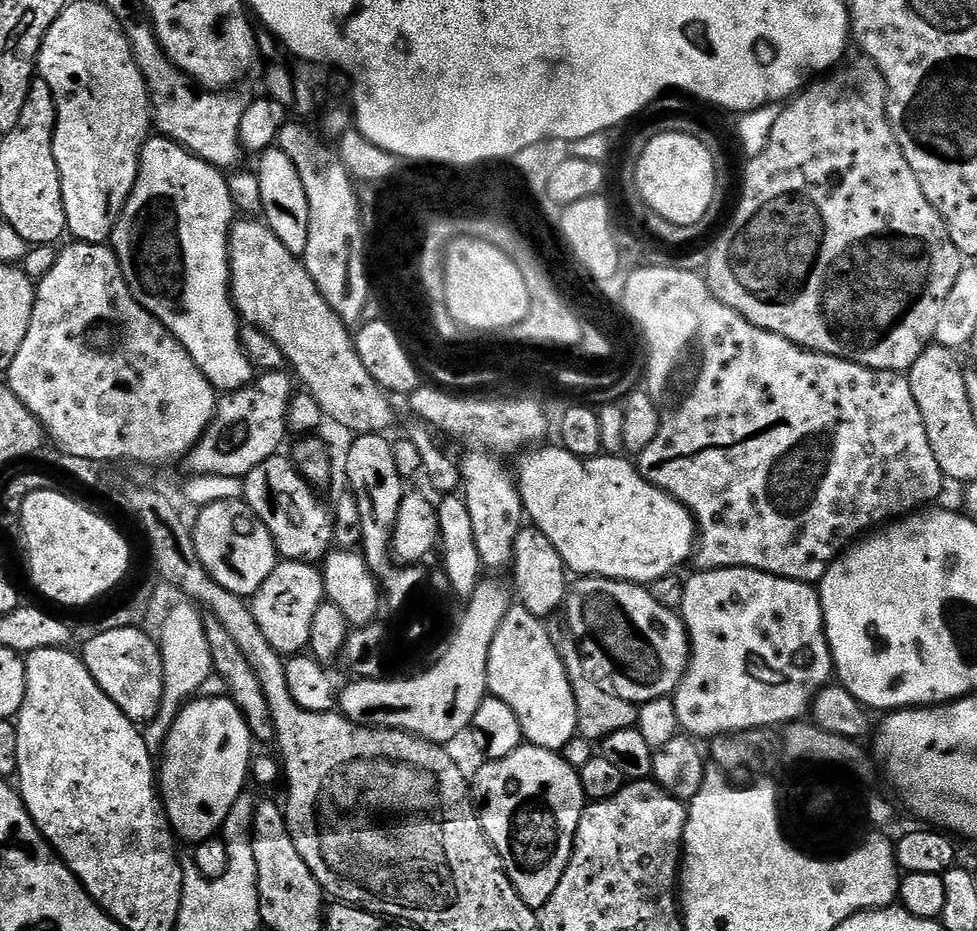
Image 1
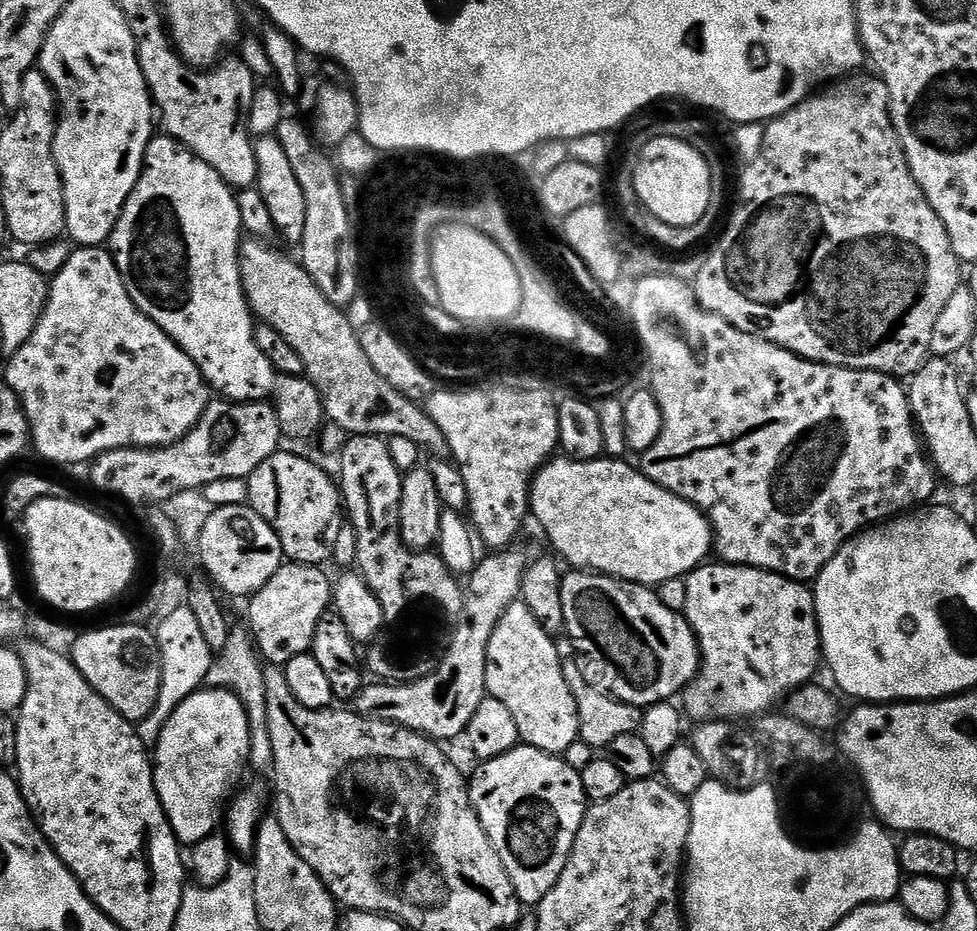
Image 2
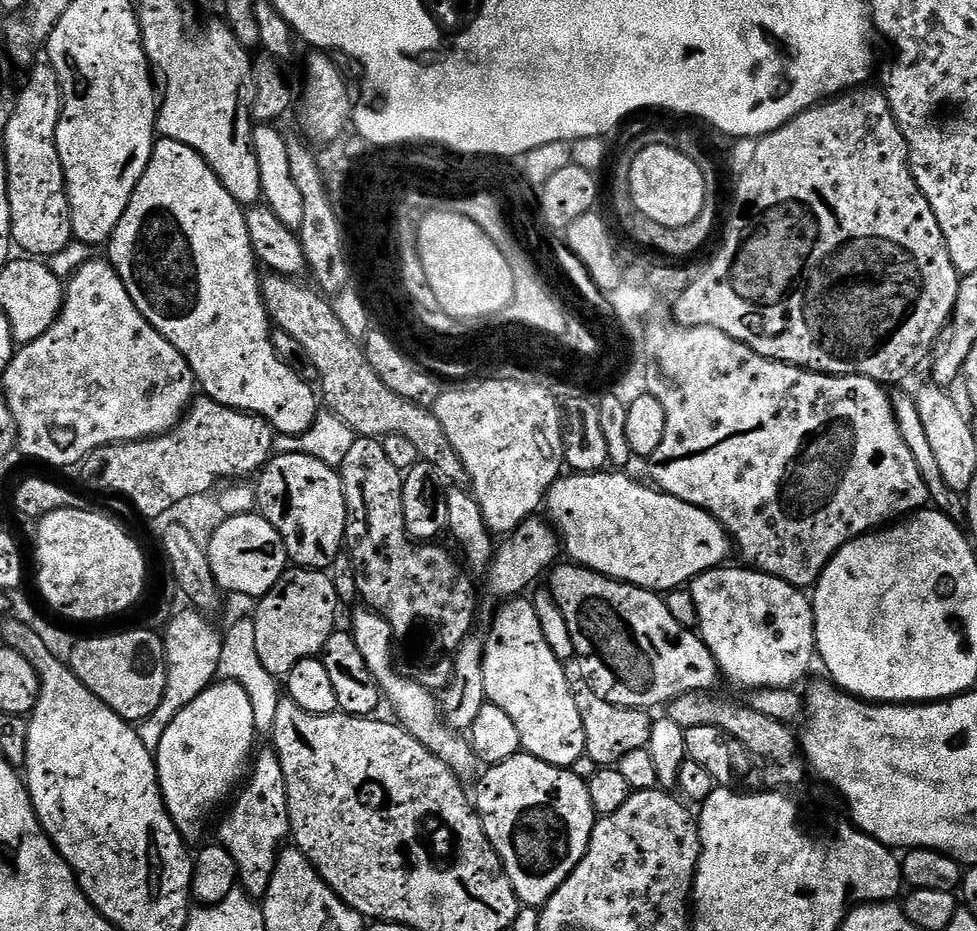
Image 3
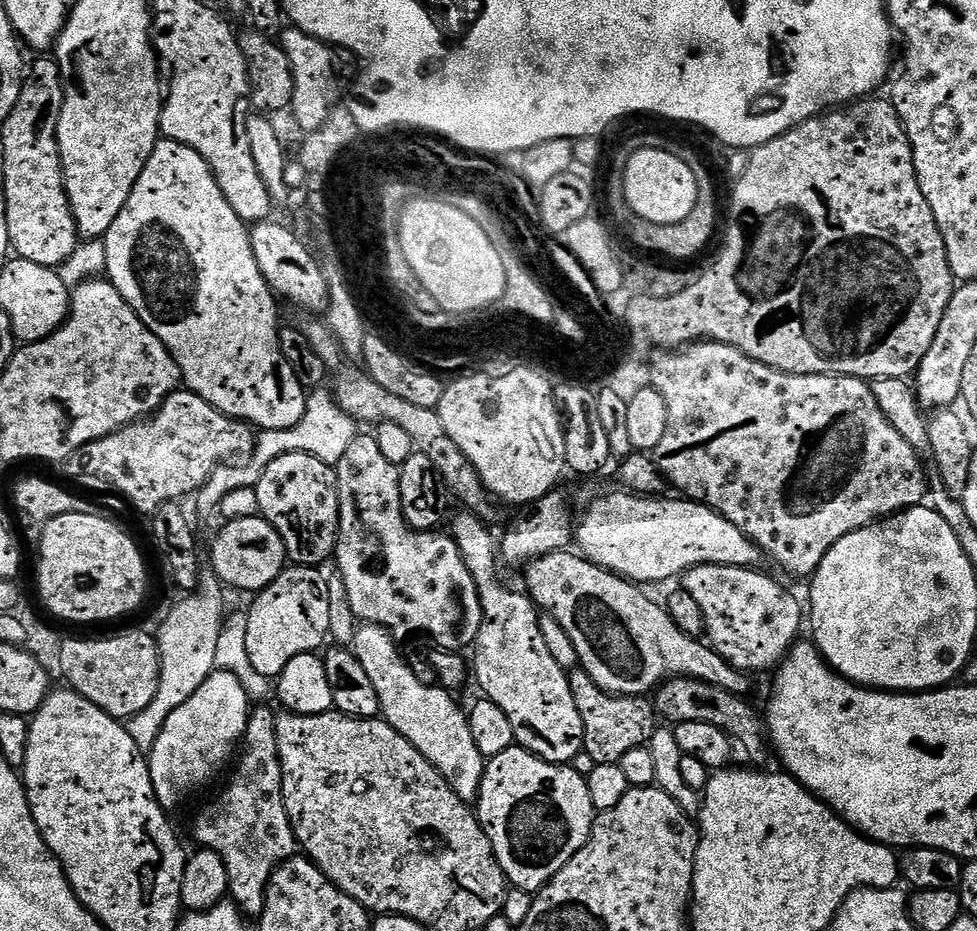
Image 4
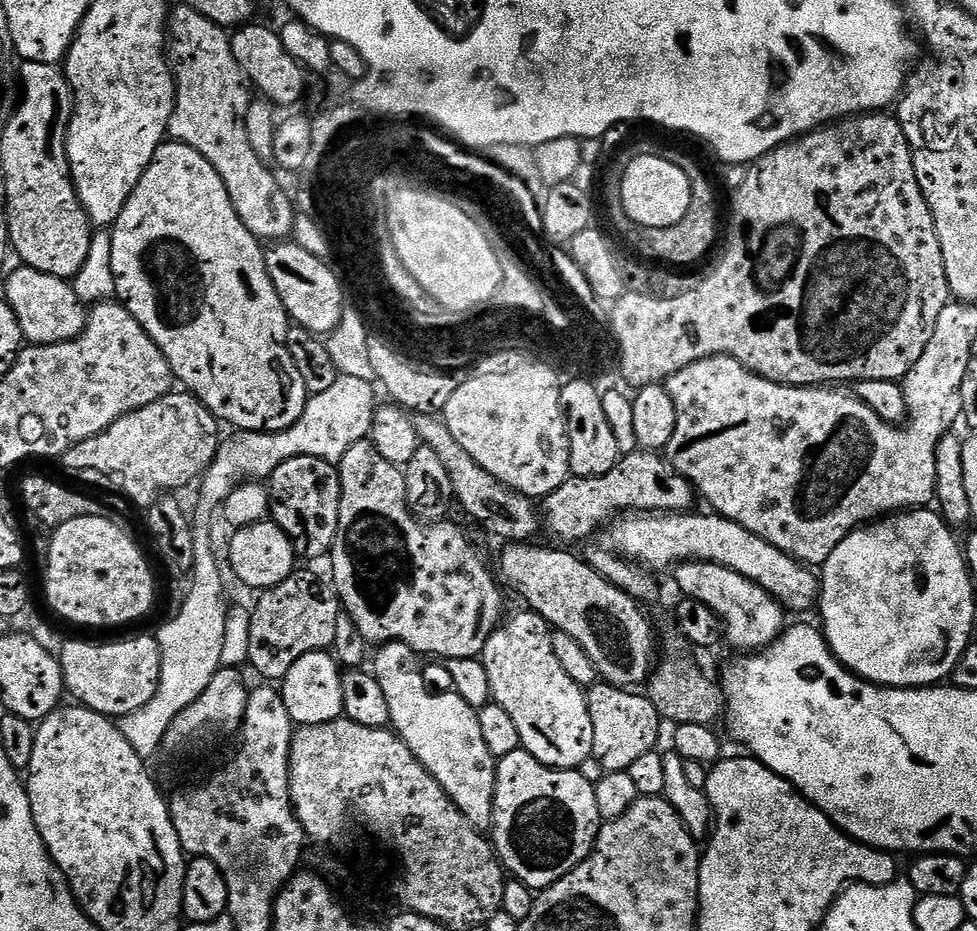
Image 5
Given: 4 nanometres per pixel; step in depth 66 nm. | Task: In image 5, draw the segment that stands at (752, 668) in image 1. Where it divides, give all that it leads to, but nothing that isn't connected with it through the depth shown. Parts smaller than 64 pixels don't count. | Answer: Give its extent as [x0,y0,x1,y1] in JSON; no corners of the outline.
[675,560,786,654]

